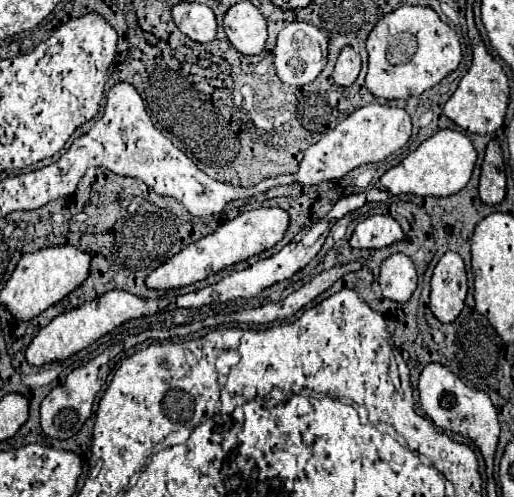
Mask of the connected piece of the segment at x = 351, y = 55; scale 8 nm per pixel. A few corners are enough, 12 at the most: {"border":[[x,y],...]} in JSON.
{"border":[[351,46],[341,50],[333,80],[351,86],[361,70],[361,58]]}

